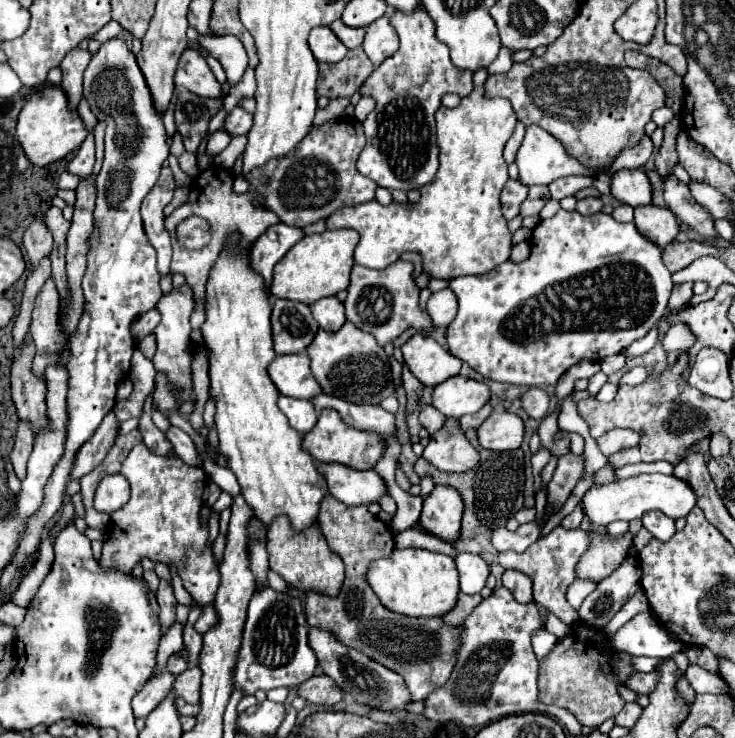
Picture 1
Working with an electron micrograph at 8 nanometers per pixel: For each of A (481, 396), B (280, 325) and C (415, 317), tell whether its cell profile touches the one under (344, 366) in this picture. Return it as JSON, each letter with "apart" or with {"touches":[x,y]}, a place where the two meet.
{"A":"apart","B":{"touches":[313,340]},"C":{"touches":[367,332]}}

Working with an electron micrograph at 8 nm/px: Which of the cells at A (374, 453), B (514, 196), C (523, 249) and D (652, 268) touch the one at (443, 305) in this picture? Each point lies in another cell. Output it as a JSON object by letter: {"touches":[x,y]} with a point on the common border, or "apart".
{"A":"apart","B":"apart","C":"apart","D":{"touches":[456,305]}}

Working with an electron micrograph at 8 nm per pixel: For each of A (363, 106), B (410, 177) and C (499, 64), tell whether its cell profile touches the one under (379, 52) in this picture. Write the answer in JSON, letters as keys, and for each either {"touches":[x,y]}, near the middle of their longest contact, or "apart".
{"A":"apart","B":{"touches":[396,38]},"C":"apart"}

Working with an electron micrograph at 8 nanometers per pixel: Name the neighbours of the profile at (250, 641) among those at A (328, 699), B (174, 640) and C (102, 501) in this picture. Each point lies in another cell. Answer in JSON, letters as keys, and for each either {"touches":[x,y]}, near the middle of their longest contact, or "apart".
{"A":{"touches":[306,681]},"B":"apart","C":"apart"}

